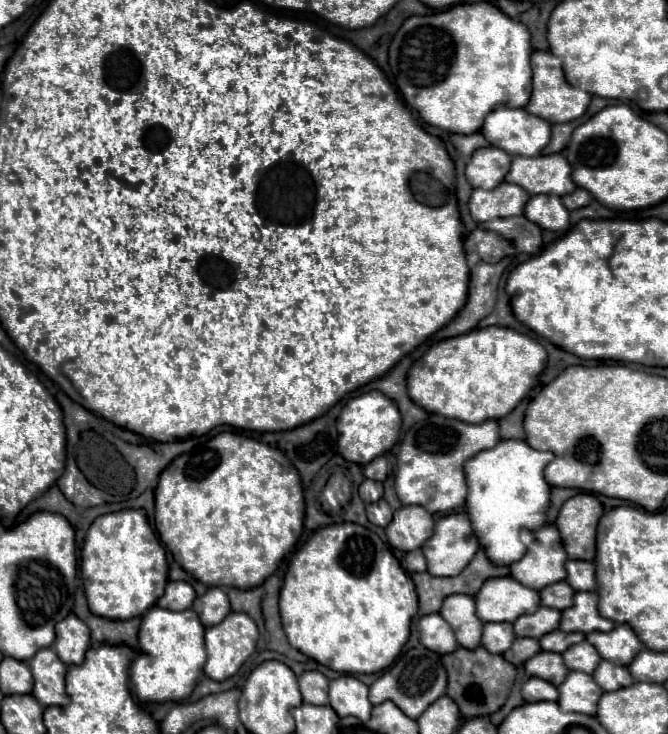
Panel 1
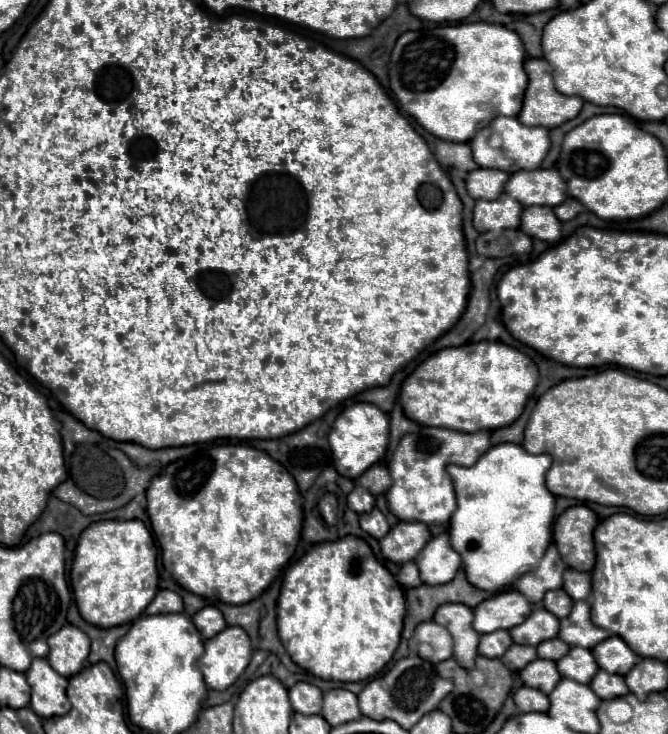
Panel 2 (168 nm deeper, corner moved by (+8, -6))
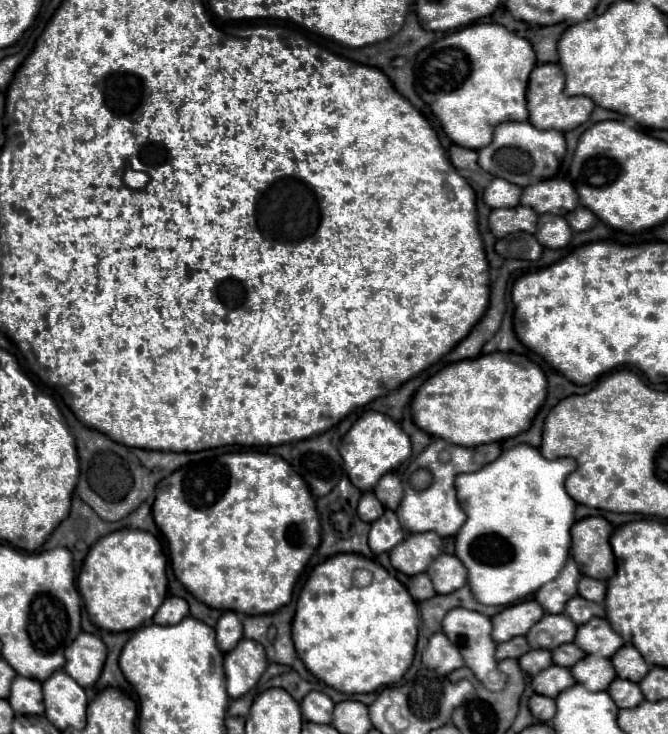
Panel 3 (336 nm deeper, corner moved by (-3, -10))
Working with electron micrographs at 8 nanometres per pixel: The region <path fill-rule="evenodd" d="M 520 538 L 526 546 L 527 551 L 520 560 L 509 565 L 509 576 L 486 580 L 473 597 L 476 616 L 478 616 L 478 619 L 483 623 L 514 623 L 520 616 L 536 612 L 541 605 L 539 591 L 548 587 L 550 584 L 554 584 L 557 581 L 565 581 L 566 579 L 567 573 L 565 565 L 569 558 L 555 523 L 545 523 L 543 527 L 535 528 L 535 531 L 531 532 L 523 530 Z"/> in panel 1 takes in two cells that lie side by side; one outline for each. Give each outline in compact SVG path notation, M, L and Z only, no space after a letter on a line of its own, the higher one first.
M545 523L543 527L535 528L535 531L531 532L523 530L520 538L527 551L520 560L509 565L509 575L512 578L520 581L523 586L528 586L536 591L540 591L557 581L565 581L567 576L565 565L569 558L555 523Z
M510 575L486 580L473 598L476 616L483 623L514 623L520 616L536 612L541 605L539 591L523 586Z

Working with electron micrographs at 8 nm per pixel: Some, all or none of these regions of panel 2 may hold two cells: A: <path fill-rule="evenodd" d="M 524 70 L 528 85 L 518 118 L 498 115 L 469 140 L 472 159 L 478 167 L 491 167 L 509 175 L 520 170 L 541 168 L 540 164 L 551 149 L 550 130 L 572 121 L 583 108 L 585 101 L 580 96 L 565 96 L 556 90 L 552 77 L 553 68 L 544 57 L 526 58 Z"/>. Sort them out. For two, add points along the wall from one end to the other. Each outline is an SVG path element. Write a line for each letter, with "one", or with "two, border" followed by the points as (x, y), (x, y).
A: two, border (517, 119), (525, 125), (541, 125), (552, 128)

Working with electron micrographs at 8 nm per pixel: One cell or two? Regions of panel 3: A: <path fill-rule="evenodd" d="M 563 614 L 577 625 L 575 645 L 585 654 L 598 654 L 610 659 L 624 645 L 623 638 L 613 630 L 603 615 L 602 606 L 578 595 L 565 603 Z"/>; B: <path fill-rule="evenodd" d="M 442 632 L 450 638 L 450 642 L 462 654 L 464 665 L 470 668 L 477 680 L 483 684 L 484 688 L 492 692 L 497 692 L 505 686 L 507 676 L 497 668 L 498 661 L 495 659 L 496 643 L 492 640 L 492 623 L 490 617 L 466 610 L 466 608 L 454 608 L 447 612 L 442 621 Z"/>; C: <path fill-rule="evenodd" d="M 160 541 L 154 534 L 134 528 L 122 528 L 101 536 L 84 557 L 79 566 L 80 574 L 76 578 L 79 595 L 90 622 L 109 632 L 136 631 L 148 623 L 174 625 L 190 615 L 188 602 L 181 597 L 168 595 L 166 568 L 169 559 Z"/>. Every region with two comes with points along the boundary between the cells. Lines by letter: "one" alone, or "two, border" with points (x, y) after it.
A: two, border (603, 615), (597, 614), (577, 626)
B: one
C: two, border (168, 595), (152, 615), (152, 622)

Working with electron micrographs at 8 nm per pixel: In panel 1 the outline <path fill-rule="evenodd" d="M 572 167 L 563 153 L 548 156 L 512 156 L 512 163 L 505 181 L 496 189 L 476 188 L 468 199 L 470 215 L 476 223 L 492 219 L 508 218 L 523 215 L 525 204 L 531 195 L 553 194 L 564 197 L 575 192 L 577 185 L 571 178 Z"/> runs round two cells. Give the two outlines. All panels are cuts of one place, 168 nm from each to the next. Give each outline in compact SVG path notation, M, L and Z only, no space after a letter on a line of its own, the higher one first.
M563 153L548 154L548 156L512 156L512 163L505 181L517 184L528 191L530 195L553 194L564 197L575 192L577 185L571 178L572 167Z
M501 182L496 189L476 188L468 199L470 215L476 223L523 215L531 195L517 184Z

